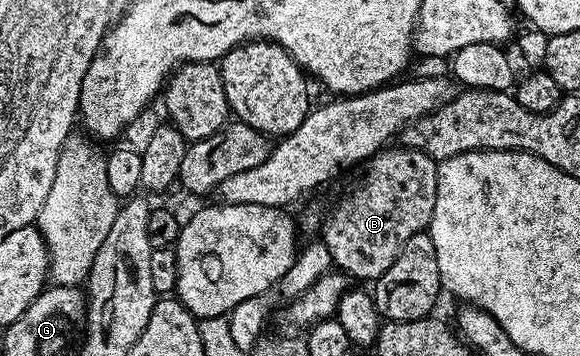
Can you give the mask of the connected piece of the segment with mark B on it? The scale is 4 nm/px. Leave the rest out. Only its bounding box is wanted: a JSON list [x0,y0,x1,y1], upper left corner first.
[323,144,437,280]

